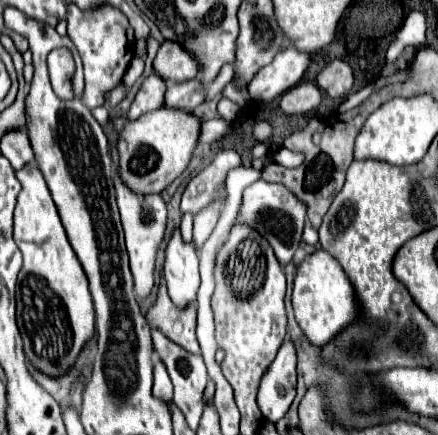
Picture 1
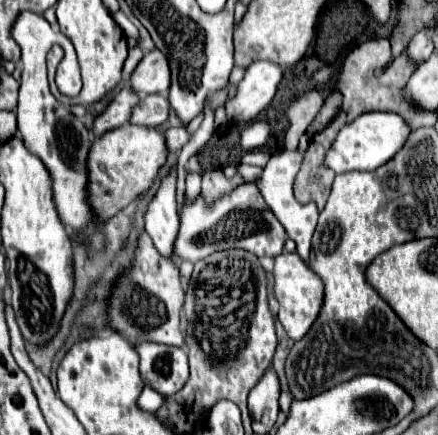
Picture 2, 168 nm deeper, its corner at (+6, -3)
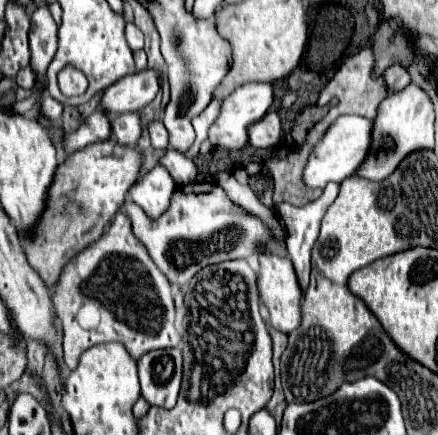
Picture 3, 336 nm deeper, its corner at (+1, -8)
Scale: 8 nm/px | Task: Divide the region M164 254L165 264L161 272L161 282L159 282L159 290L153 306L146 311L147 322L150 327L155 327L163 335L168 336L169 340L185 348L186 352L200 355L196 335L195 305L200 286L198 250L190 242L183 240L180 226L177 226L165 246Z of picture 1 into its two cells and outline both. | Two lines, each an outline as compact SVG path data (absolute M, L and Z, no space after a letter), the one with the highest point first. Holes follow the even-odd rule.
M180 226L173 230L164 254L163 271L169 297L180 308L195 304L200 286L198 250L183 240Z
M164 271L157 290L157 298L153 306L146 311L146 319L150 327L169 337L186 352L200 355L200 347L196 335L196 305L188 304L180 308L169 297Z

